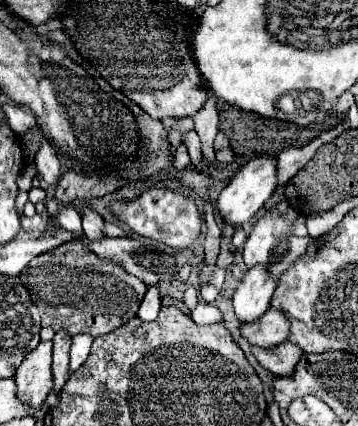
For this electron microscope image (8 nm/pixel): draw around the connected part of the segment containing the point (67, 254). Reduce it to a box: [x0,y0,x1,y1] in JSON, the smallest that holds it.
[20,240,146,338]

